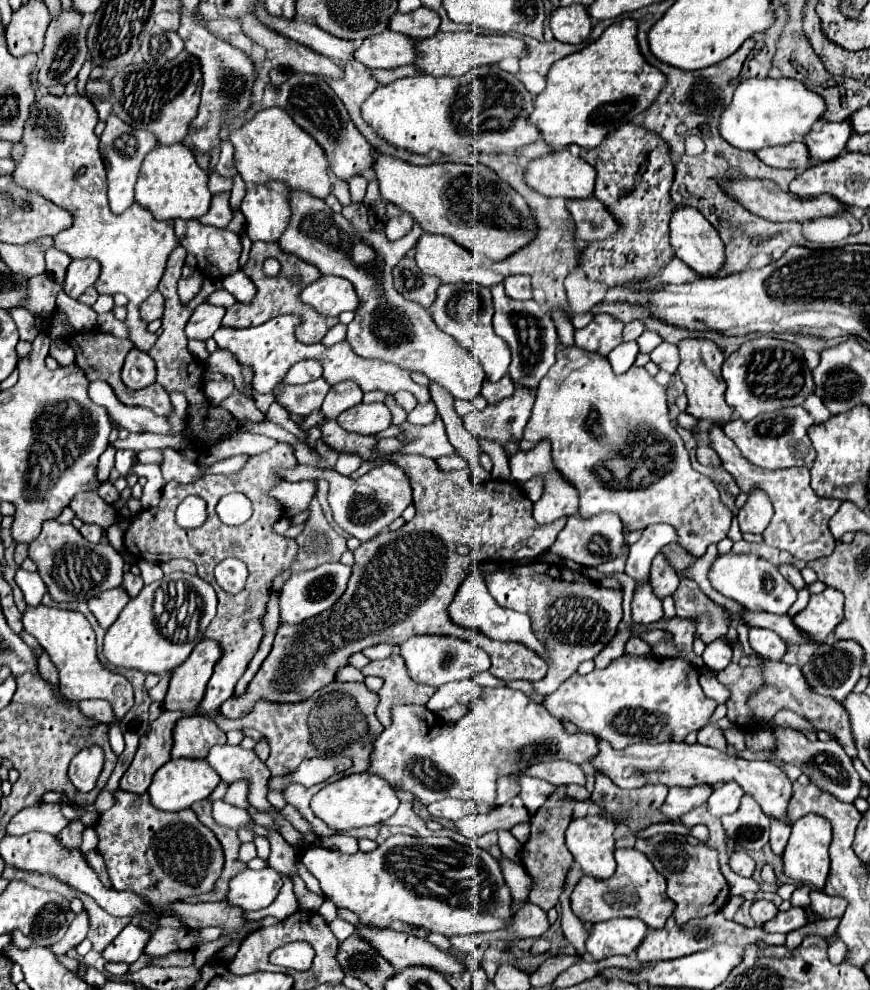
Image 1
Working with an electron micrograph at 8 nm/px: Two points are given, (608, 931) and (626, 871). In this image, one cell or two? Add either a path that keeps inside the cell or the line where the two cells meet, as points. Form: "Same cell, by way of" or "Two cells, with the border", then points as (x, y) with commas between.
Two cells, with the border (594, 924), (617, 918), (638, 918), (644, 921), (644, 923), (649, 927), (649, 929)

